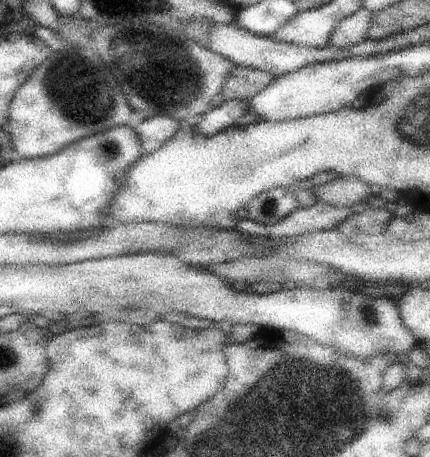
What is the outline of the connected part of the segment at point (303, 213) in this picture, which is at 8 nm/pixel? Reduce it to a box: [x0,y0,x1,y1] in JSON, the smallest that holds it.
[235,201,353,238]

